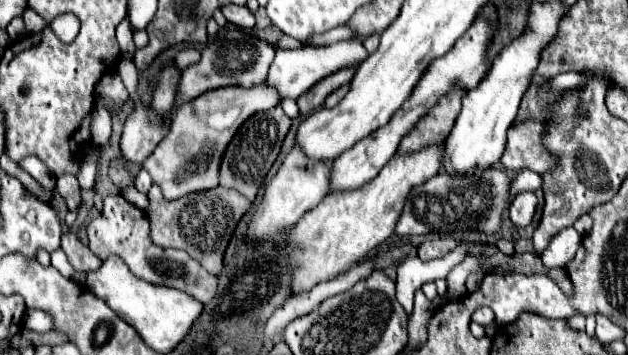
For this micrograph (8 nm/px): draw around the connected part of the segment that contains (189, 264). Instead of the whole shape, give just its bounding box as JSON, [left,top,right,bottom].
[88,195,216,303]

